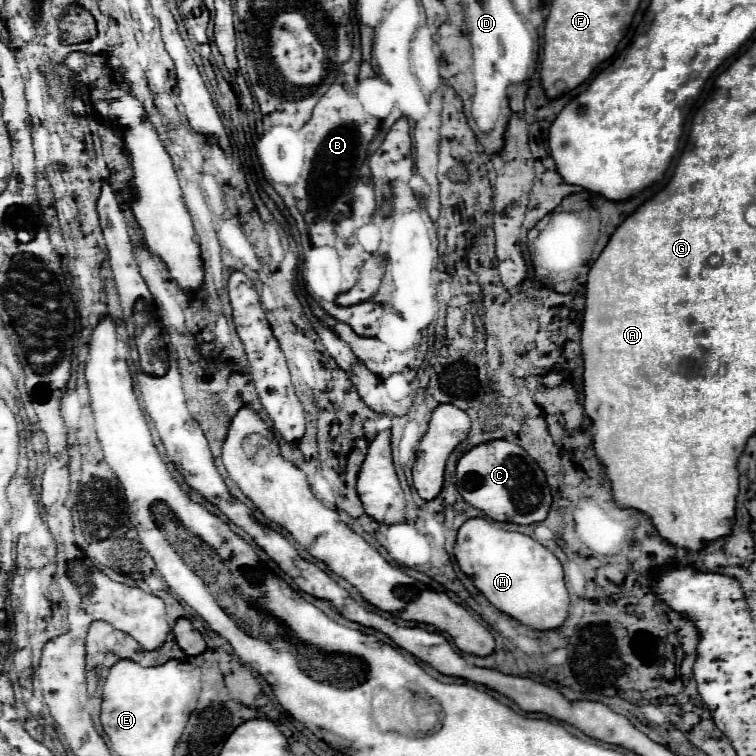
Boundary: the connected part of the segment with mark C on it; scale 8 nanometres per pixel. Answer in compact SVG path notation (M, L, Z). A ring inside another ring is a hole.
M508 440L484 442L464 452L456 464L456 488L470 506L482 510L496 522L542 522L552 504L548 482L536 460L532 460L524 448Z

